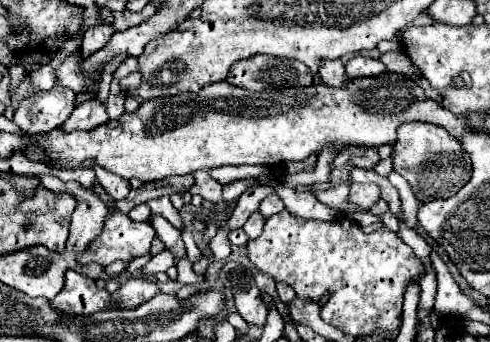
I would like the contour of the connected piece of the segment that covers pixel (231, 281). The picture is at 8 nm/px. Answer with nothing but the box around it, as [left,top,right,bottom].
[220,260,268,326]

